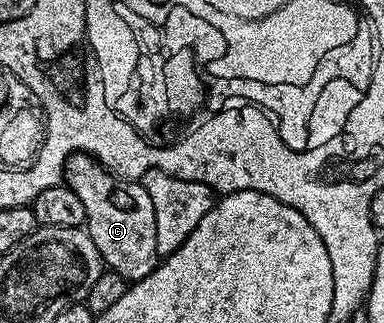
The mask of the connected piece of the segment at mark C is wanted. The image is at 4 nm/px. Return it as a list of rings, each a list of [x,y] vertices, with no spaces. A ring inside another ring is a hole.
[[[76,152],[66,161],[64,182],[72,188],[72,192],[76,192],[76,196],[80,196],[80,201],[84,204],[86,213],[84,229],[90,235],[92,244],[96,244],[105,269],[118,274],[130,284],[139,282],[144,276],[151,274],[160,261],[156,250],[156,214],[153,212],[152,199],[141,181],[119,181],[109,170],[102,167],[97,159]]]

